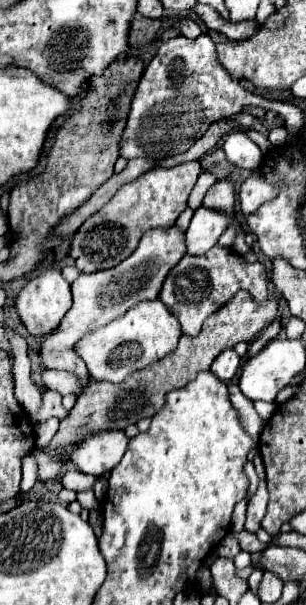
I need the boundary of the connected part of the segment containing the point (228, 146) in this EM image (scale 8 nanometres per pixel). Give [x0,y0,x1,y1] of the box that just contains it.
[223,131,263,171]

